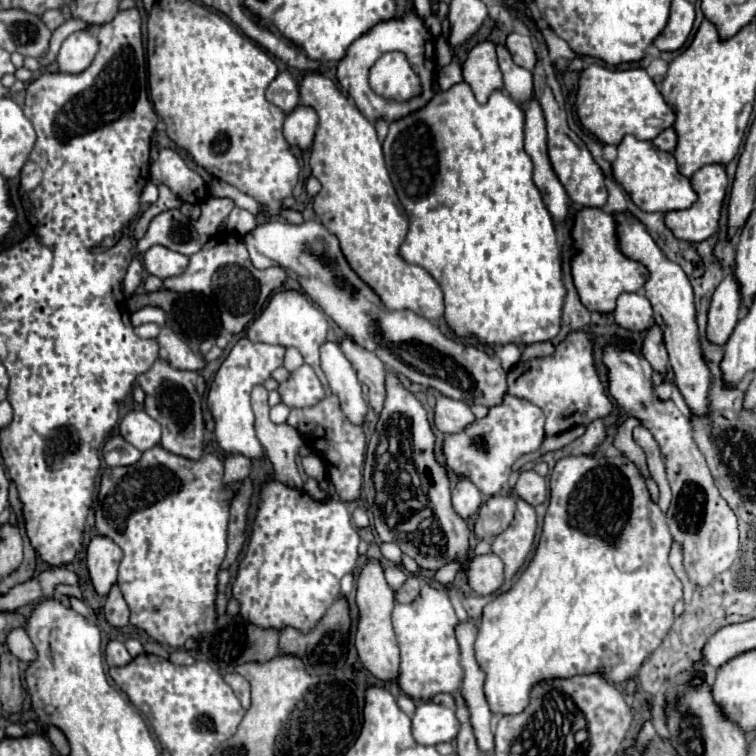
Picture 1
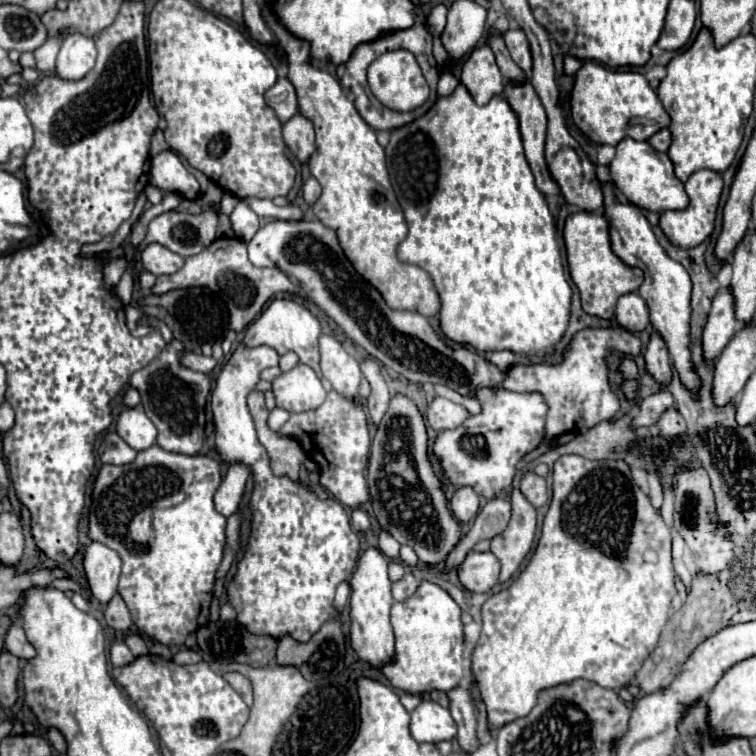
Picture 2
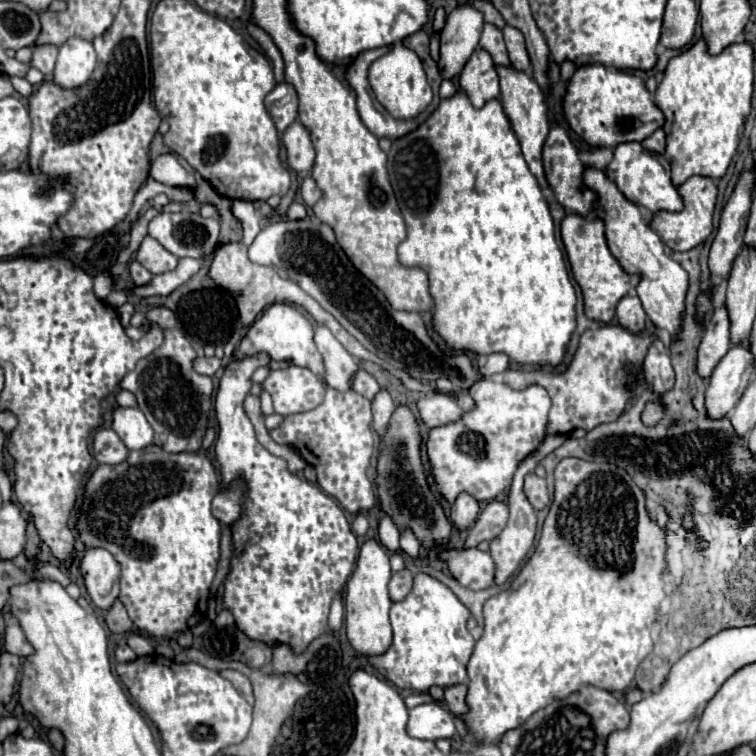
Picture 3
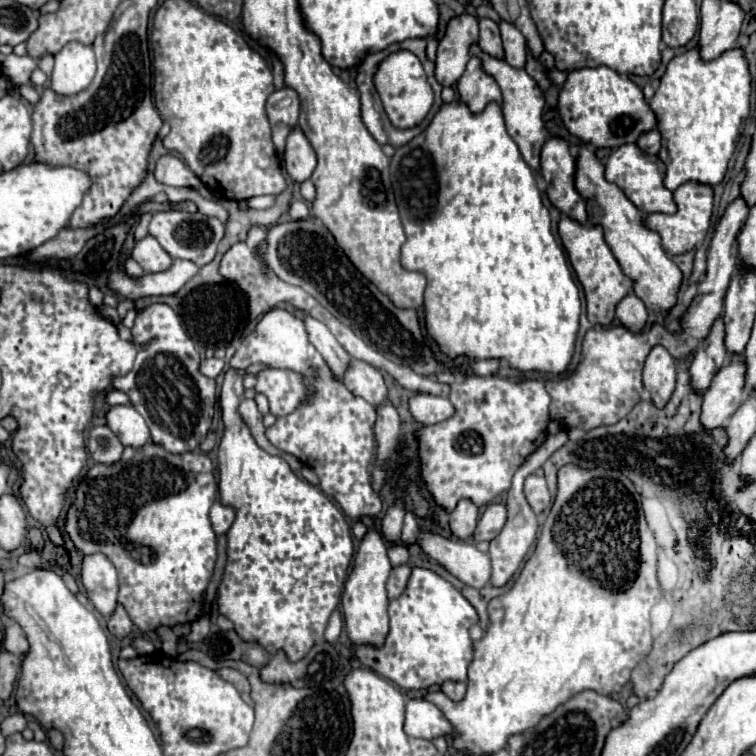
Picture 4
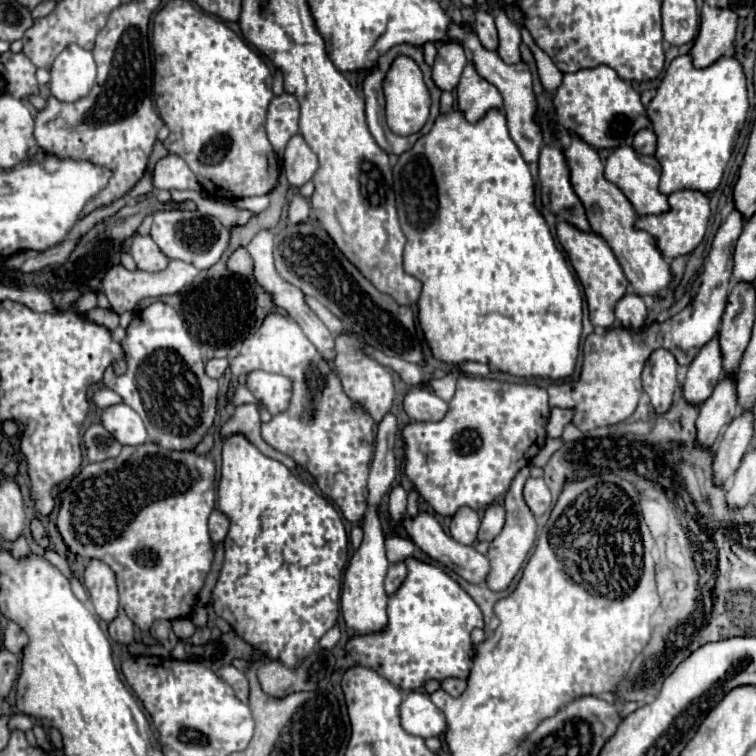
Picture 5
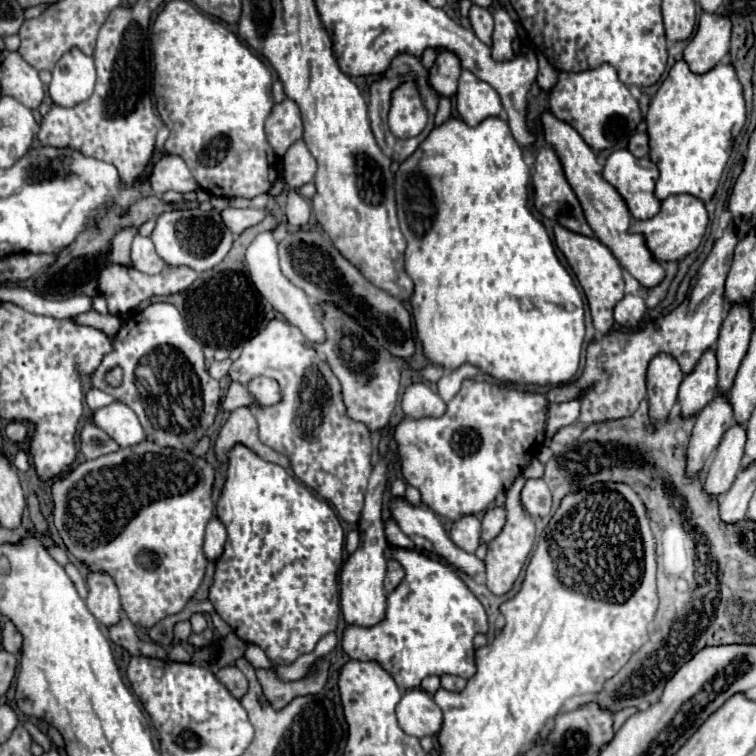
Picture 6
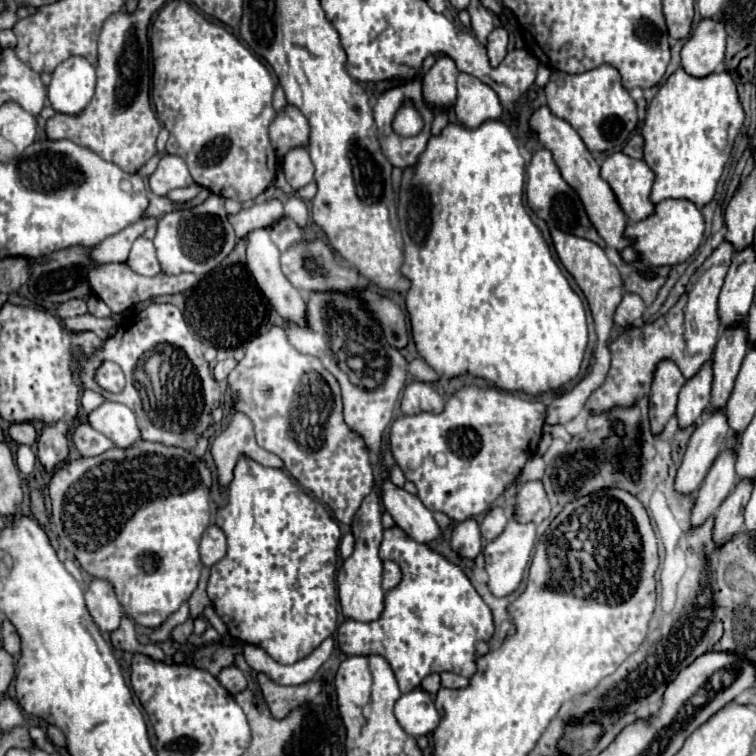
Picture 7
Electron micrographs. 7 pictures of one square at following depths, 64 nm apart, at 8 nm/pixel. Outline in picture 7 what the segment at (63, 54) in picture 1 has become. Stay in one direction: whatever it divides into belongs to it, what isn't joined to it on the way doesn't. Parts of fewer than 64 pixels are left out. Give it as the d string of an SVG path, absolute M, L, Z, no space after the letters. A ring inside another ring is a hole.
M70 56L52 72L48 98L56 112L78 114L94 96L96 72L84 56Z

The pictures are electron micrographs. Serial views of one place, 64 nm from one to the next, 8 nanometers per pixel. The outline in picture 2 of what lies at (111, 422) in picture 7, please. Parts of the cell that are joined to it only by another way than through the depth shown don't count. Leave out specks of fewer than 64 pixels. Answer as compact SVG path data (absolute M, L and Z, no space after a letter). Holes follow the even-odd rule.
M128 408L120 414L116 422L118 436L128 442L134 450L146 450L156 442L158 430L142 408Z

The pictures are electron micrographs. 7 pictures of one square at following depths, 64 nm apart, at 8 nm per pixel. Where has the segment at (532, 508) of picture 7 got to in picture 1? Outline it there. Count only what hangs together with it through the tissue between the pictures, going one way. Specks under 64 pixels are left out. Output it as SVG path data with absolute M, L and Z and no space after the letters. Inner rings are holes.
M524 470L520 472L514 492L518 498L528 502L530 506L538 506L546 500L546 480L538 476L534 470Z

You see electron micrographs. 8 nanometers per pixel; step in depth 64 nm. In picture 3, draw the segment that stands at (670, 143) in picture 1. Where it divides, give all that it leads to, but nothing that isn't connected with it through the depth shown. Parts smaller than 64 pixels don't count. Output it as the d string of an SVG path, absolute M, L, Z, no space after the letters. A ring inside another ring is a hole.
M658 128L652 136L648 136L644 142L644 148L648 148L648 150L652 150L652 152L664 152L664 148L666 148L666 134L664 134L664 130L662 128Z

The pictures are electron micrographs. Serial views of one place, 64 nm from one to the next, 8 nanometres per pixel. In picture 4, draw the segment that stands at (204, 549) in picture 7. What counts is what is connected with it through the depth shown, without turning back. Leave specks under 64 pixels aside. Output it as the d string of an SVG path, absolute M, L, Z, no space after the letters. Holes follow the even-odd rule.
M216 500L210 508L210 520L212 520L212 526L216 530L216 534L226 534L228 528L232 526L236 518L236 512L232 506L224 506L220 500Z

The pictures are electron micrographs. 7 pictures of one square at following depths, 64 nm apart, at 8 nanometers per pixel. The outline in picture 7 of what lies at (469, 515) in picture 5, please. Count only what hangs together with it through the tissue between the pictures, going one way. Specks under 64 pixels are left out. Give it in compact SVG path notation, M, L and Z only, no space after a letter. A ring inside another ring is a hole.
M474 518L458 522L454 526L452 538L450 538L450 548L464 558L476 558L478 556L478 552L482 550L482 536L480 536L478 522Z

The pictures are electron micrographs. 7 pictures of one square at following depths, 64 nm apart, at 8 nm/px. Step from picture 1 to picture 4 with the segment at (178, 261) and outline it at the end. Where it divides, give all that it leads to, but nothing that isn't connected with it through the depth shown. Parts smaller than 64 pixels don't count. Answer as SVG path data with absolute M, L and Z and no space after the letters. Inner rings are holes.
M146 236L140 242L136 242L132 250L132 258L146 272L164 272L172 266L172 256L168 256L168 252L164 252L164 248L152 236Z

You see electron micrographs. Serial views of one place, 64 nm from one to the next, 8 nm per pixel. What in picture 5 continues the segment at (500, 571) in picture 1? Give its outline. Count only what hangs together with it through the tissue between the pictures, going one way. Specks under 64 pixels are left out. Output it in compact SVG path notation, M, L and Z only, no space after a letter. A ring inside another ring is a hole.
M418 514L414 520L404 518L402 526L404 526L406 534L410 536L410 540L412 540L424 554L428 554L432 560L444 564L446 568L450 568L452 572L456 572L460 578L464 578L464 580L470 582L470 584L482 584L482 582L486 582L486 576L488 576L488 572L490 572L488 558L486 558L484 554L480 554L474 546L460 544L460 542L456 542L452 536L444 534L434 516L430 516L430 514Z

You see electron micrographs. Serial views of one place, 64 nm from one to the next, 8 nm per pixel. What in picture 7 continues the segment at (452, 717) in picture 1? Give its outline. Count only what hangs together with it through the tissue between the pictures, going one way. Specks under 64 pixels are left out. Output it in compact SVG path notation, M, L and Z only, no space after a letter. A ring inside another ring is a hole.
M416 688L408 694L402 694L394 706L394 714L410 736L428 736L434 732L440 722L440 714L434 706L434 700L422 688Z

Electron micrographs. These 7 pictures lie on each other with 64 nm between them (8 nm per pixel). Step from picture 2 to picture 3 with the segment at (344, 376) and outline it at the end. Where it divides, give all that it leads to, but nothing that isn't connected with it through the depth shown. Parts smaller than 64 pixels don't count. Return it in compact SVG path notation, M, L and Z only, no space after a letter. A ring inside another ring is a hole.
M318 324L314 342L324 358L324 380L330 388L336 390L350 390L352 388L352 376L358 372L358 360L332 336L332 332Z

